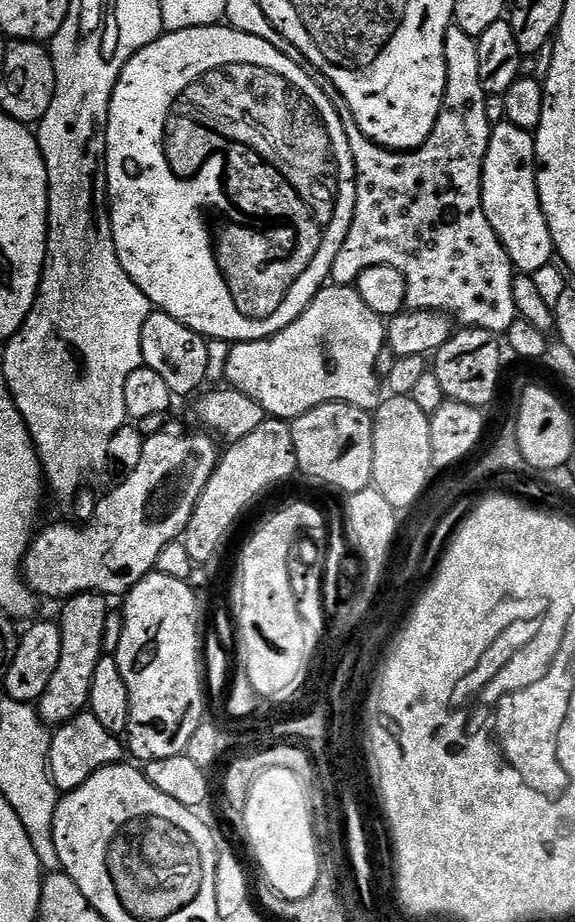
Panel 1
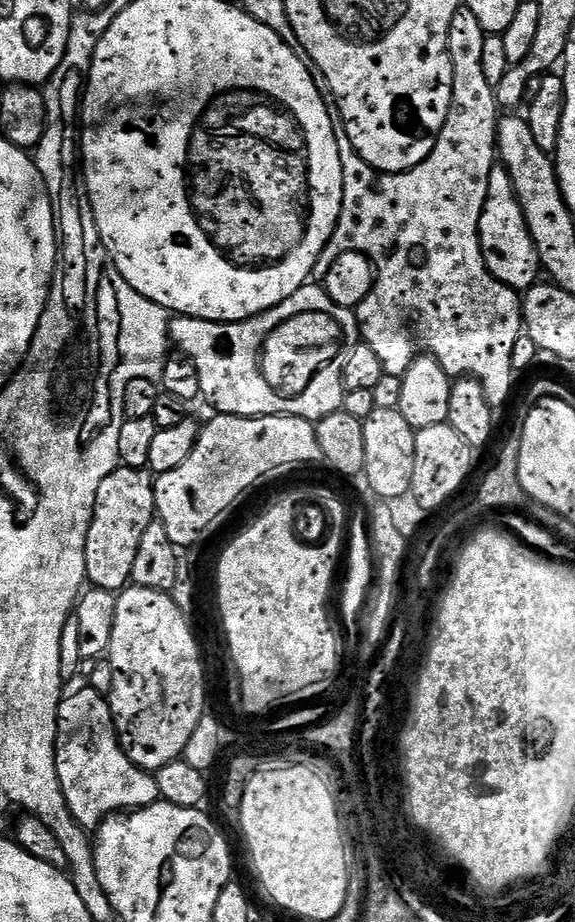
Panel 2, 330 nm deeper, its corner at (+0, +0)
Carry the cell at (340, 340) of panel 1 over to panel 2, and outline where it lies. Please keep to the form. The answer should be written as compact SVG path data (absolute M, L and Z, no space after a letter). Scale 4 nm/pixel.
M309 282L290 298L262 314L233 324L216 324L212 320L195 320L193 316L176 316L169 323L168 335L181 353L194 362L198 370L200 396L225 416L297 416L318 422L344 406L344 363L350 350L361 343L360 325L353 309L338 306L319 283Z

